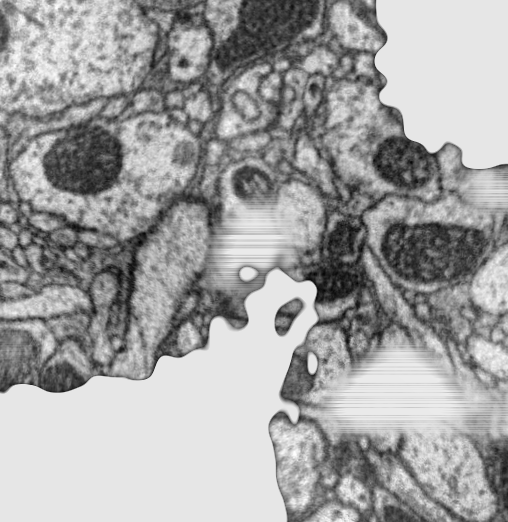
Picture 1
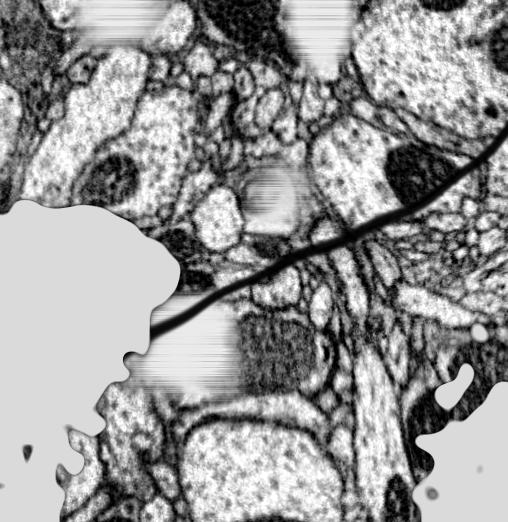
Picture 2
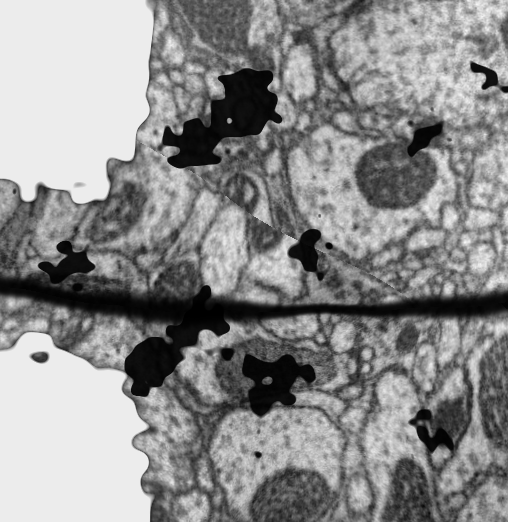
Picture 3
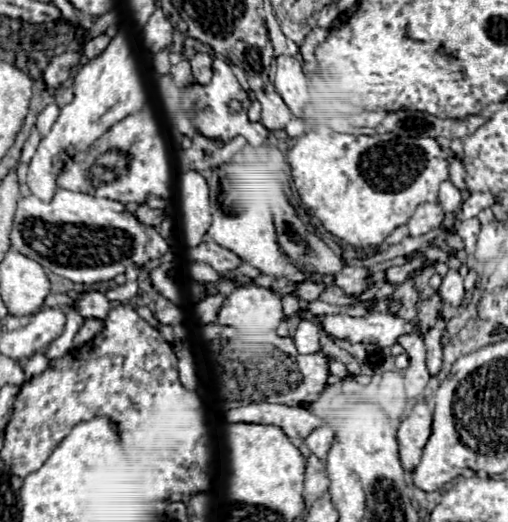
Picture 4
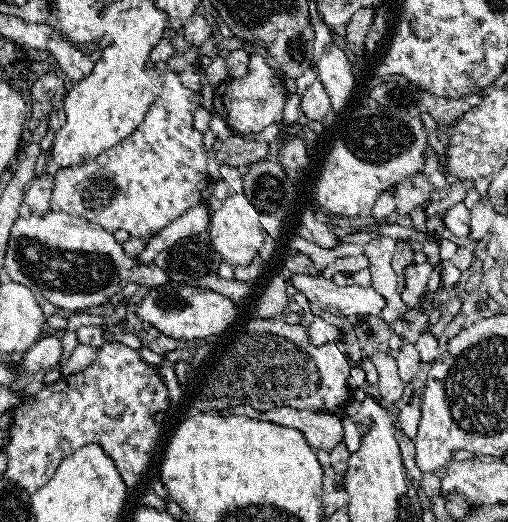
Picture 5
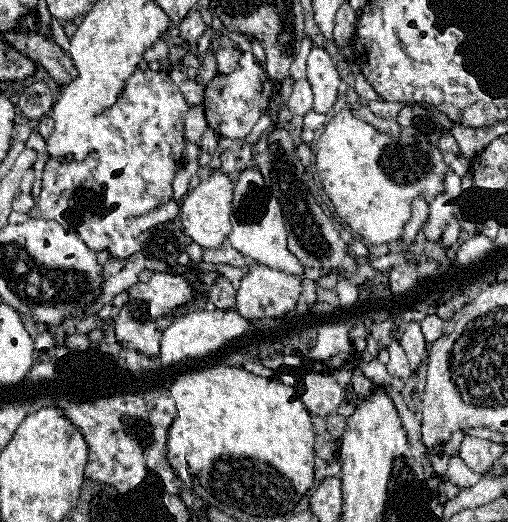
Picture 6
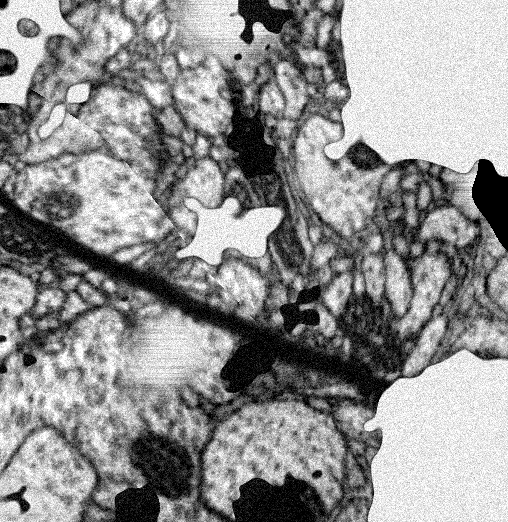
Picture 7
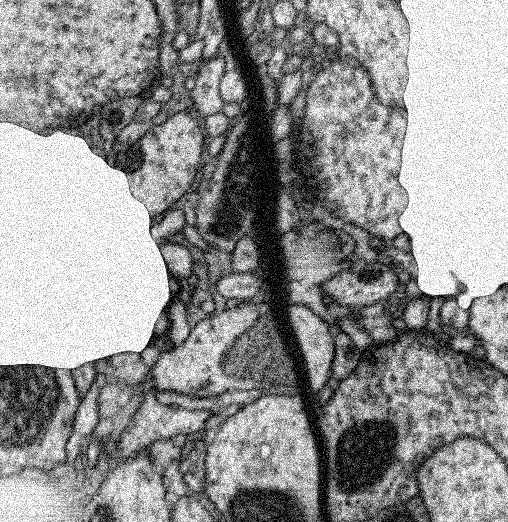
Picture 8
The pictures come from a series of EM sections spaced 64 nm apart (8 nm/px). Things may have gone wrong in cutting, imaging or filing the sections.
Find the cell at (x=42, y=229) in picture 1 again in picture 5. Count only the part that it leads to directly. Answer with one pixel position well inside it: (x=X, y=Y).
(x=414, y=192)

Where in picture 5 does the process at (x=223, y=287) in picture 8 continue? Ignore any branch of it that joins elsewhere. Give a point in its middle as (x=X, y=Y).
(x=340, y=301)

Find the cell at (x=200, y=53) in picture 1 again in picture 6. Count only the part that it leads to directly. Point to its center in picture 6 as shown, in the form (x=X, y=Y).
(x=322, y=73)

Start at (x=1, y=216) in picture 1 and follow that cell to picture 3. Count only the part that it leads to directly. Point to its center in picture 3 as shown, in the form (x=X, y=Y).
(x=468, y=241)

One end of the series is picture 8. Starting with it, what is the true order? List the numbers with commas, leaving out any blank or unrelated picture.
8, 7, 6, 5, 4, 3, 2, 1

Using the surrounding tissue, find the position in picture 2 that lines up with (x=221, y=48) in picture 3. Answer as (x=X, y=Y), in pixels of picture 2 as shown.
(x=249, y=39)

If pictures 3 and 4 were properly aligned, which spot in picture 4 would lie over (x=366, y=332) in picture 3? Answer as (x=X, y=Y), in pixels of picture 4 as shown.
(x=331, y=340)

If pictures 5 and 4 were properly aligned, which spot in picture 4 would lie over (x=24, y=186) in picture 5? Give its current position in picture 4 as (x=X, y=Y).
(x=24, y=165)

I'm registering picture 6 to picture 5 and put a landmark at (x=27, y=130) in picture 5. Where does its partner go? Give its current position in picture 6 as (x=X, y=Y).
(x=18, y=138)

